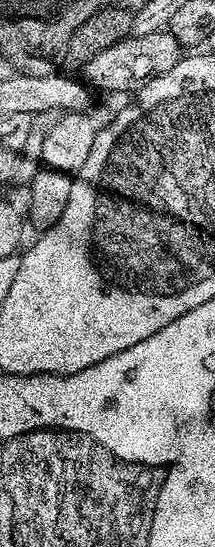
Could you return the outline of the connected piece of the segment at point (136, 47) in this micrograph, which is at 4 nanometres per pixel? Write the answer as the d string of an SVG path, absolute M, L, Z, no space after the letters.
M169 30L137 36L130 34L128 38L120 39L103 53L95 53L91 61L83 65L83 79L86 84L98 87L101 91L129 91L136 92L145 86L150 79L167 73L167 69L175 69L175 65L183 58L181 42Z

